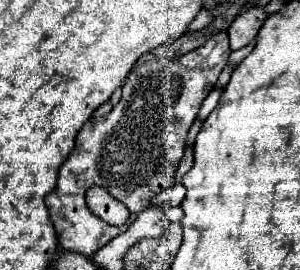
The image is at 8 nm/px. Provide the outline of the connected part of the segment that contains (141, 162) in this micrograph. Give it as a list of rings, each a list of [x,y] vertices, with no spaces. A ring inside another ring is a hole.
[[[227,31],[209,37],[201,47],[173,59],[165,69],[161,61],[147,61],[133,65],[121,87],[121,101],[101,119],[87,121],[77,139],[75,149],[59,169],[55,191],[45,197],[51,221],[55,223],[59,245],[67,251],[95,253],[105,247],[113,237],[123,233],[141,213],[151,199],[175,185],[175,169],[185,153],[185,137],[191,129],[203,99],[215,87],[219,73],[229,59]],[[211,41],[211,43],[209,43]],[[183,87],[183,95],[171,95]],[[91,185],[105,187],[129,211],[129,219],[121,227],[105,223],[93,215],[85,203],[85,191]]]

